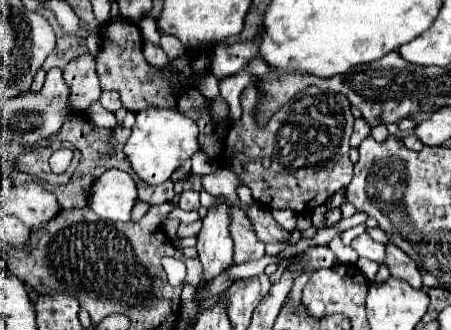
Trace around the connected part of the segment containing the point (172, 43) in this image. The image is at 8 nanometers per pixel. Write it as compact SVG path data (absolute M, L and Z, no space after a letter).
M160 34L160 44L163 51L167 54L169 61L180 57L180 55L186 52L180 40L172 35Z

